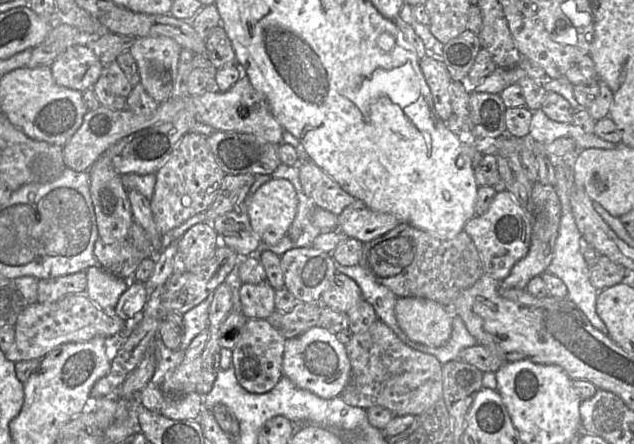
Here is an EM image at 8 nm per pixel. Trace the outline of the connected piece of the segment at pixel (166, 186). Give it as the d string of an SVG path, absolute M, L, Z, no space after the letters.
M194 132L185 134L156 173L156 184L150 205L161 235L182 225L196 214L206 212L220 190L226 174L211 152L206 137Z

